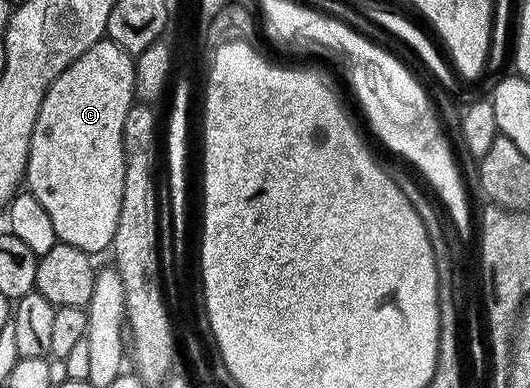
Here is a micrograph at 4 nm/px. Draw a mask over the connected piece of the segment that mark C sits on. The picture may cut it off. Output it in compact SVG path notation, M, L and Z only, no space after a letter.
M104 37L77 61L73 61L49 85L33 125L26 190L41 201L45 213L53 220L56 240L68 243L88 253L112 246L117 233L117 217L121 213L121 197L125 189L125 153L123 152L123 122L133 106L135 59L125 49Z

